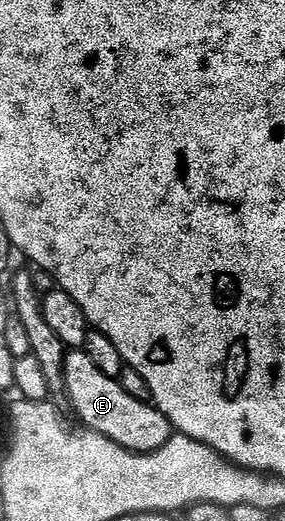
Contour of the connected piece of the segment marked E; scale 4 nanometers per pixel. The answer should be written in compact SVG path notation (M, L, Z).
M85 349L67 350L64 361L64 381L66 382L65 398L70 398L70 403L74 406L75 413L78 414L79 420L77 419L77 422L85 430L100 433L104 437L116 441L116 445L120 445L129 451L141 451L143 453L160 449L170 440L172 428L168 417L164 417L164 413L150 403L136 401L136 397L132 397L123 389L119 380L108 377L92 362L92 357L88 357Z

